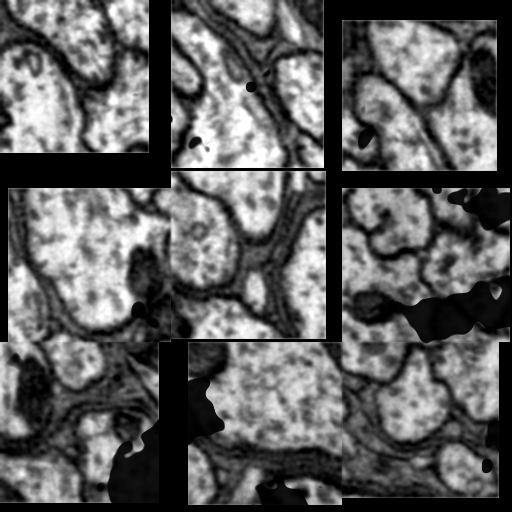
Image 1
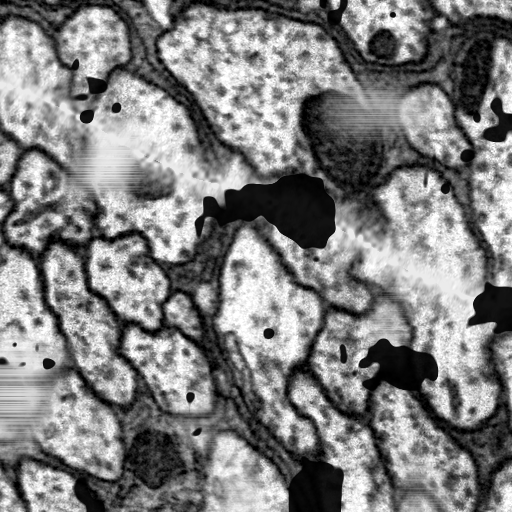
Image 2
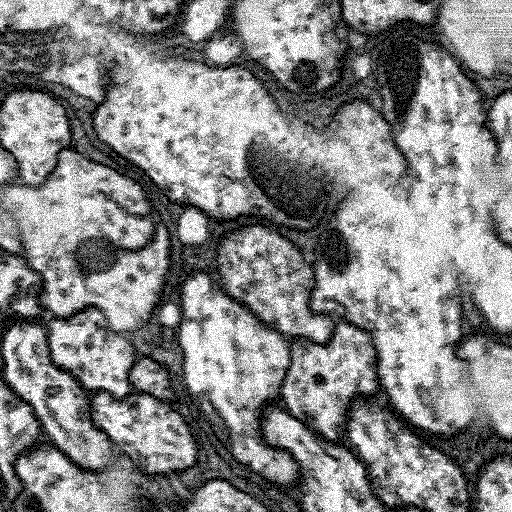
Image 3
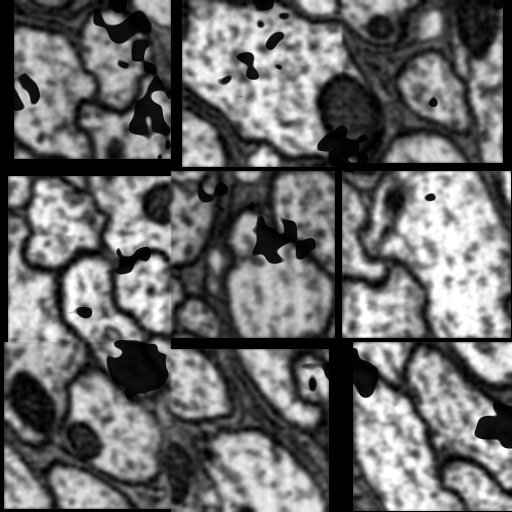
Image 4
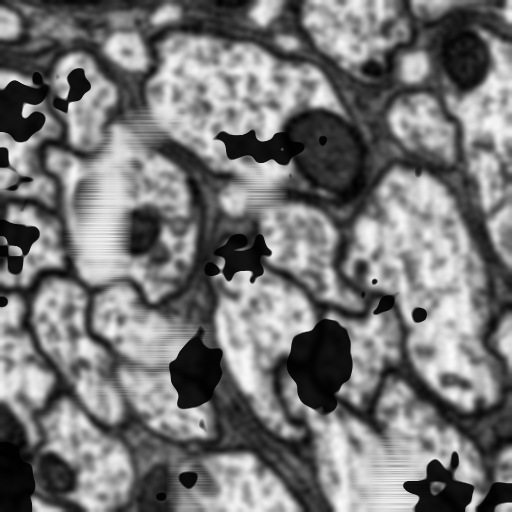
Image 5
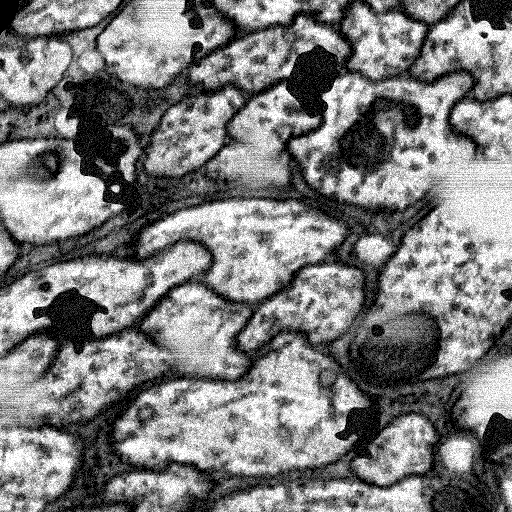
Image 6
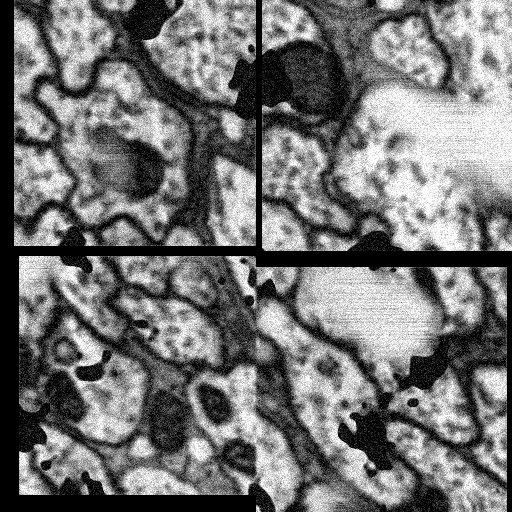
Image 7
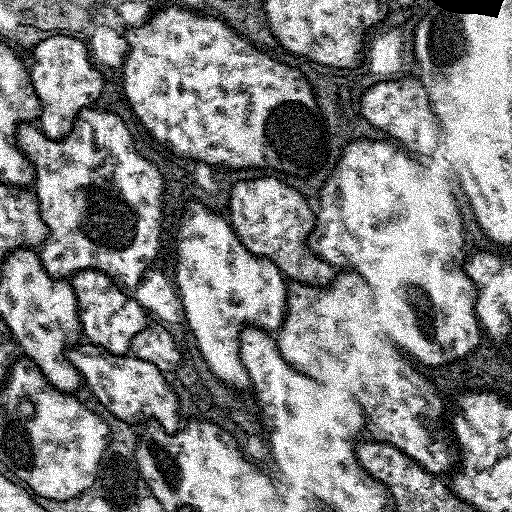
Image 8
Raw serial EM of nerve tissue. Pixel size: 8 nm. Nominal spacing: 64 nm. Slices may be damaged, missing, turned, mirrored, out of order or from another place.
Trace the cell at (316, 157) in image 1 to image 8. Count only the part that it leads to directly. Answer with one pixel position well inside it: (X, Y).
(154, 345)

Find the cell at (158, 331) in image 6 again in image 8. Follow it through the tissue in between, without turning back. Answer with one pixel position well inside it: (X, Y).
(321, 323)

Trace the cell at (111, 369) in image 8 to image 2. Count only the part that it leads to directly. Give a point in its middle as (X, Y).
(179, 376)

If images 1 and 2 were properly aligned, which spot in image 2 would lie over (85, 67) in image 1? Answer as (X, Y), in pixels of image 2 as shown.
(407, 408)

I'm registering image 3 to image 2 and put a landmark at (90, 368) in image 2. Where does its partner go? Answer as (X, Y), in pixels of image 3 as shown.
(73, 449)

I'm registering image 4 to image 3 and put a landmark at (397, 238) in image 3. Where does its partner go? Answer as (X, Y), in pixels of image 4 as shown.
(458, 197)

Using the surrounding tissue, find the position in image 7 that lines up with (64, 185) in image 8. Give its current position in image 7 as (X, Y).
(83, 133)

